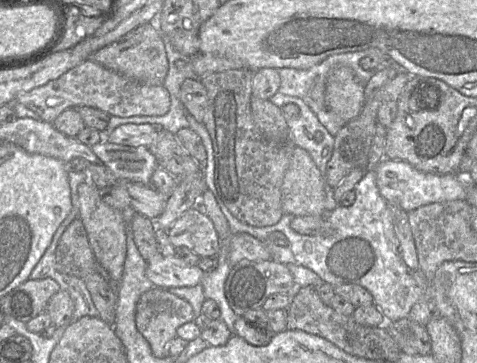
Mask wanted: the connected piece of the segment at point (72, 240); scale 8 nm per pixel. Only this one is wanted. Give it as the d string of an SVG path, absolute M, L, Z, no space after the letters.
M80 218L75 219L61 236L56 247L55 264L58 271L82 280L95 272L108 277L95 258Z

